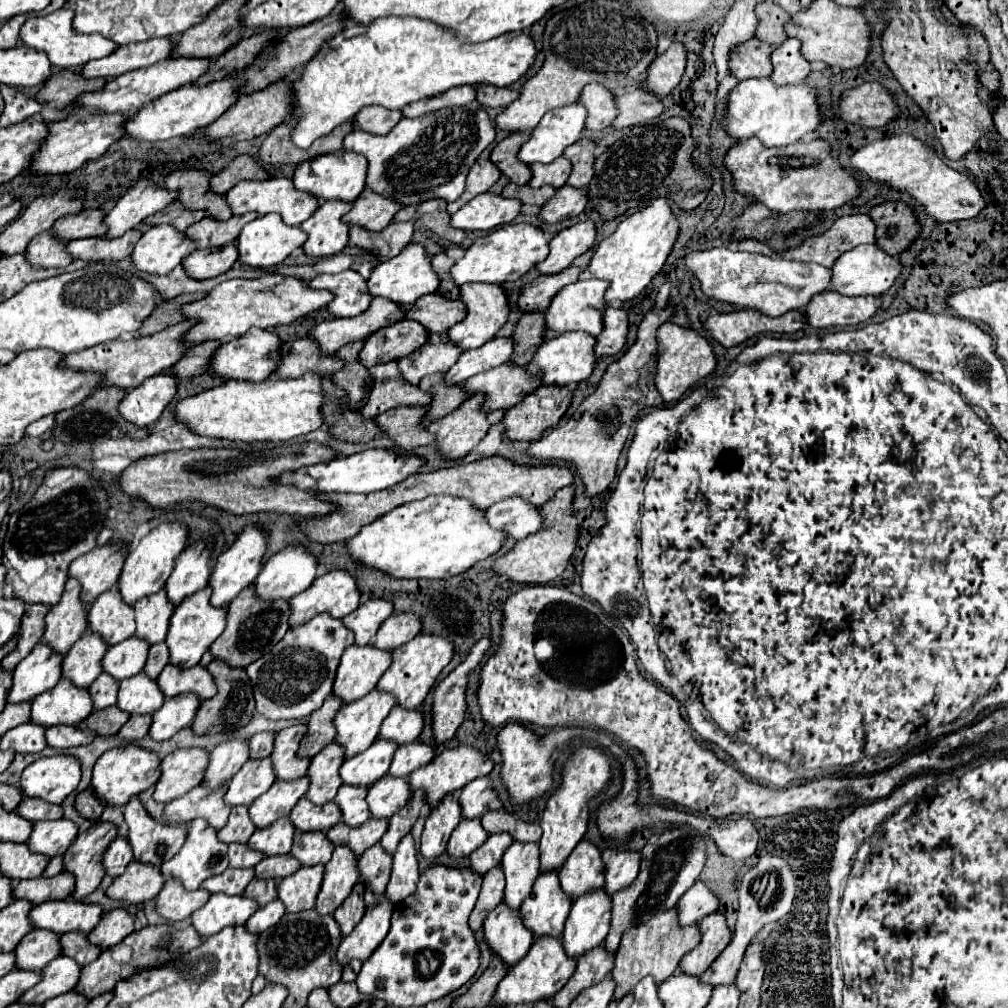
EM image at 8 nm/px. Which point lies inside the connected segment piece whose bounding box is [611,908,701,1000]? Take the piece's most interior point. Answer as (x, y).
(655, 947)

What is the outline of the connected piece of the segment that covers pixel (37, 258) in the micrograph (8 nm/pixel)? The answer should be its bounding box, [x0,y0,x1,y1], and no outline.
[27,232,73,268]

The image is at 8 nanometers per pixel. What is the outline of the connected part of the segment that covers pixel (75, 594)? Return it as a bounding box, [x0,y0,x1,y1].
[43,578,87,654]

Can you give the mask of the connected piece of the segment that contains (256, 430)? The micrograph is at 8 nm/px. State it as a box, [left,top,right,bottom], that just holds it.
[177,374,325,442]

